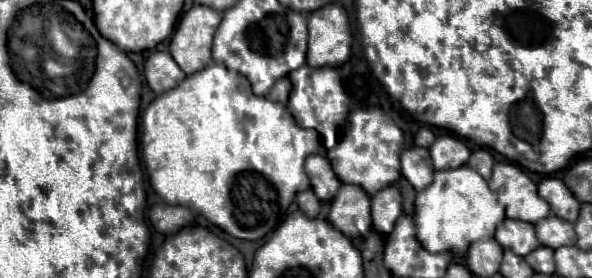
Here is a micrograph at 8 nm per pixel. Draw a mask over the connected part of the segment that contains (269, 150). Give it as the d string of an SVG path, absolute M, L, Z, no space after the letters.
M211 64L207 68L203 68L201 72L195 72L191 76L187 76L185 80L181 80L175 88L163 92L161 96L157 96L149 108L145 110L141 119L141 148L143 148L143 160L145 160L145 166L147 166L147 172L149 172L149 180L151 180L151 186L155 188L155 192L167 202L167 204L183 204L191 210L195 210L197 214L205 216L211 224L219 226L221 230L225 230L227 234L235 236L235 238L243 238L243 240L259 240L263 238L267 232L271 232L273 228L277 228L281 224L281 220L285 218L285 212L289 208L289 204L293 202L295 194L301 192L301 190L307 190L309 188L309 180L307 180L307 174L305 174L305 158L309 154L317 154L323 150L323 144L321 144L321 136L319 132L315 130L305 130L305 128L299 128L291 116L291 112L285 108L285 104L279 104L279 102L271 102L263 96L255 96L251 92L251 84L249 80L239 74L239 72L231 72L219 64Z

